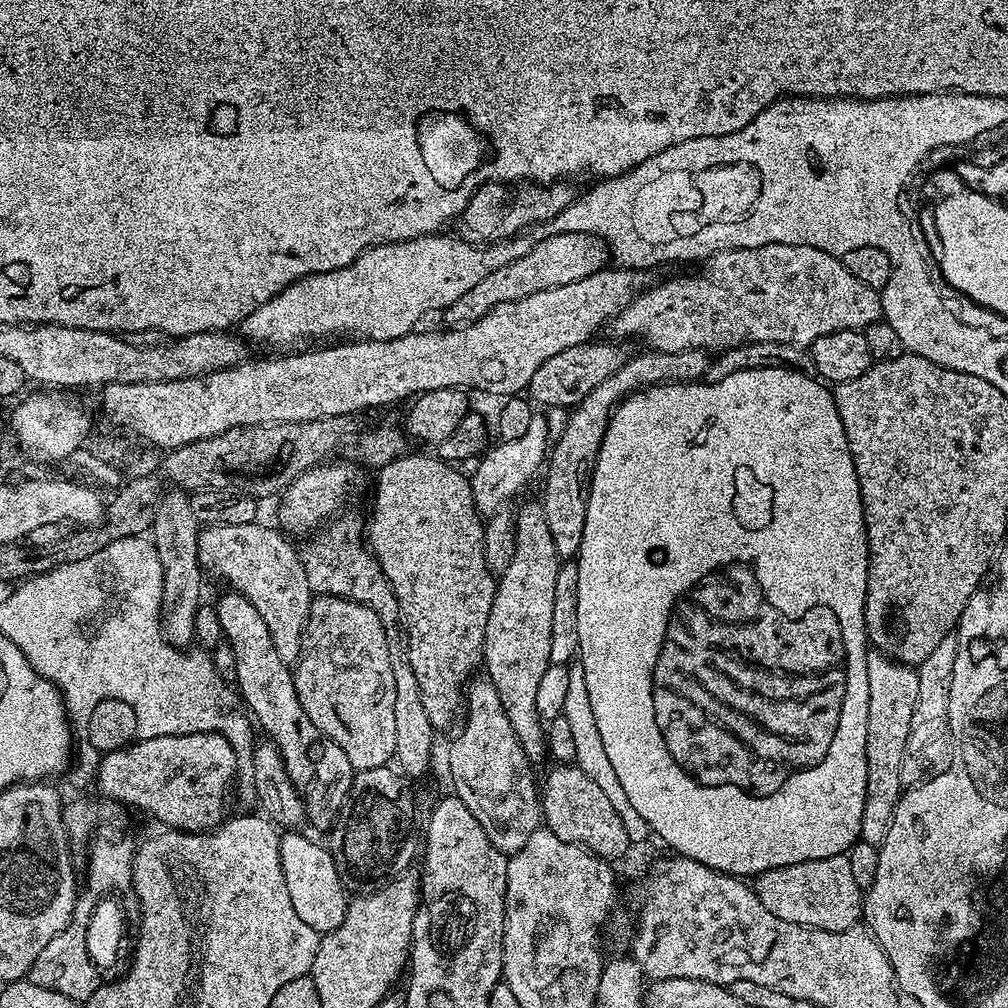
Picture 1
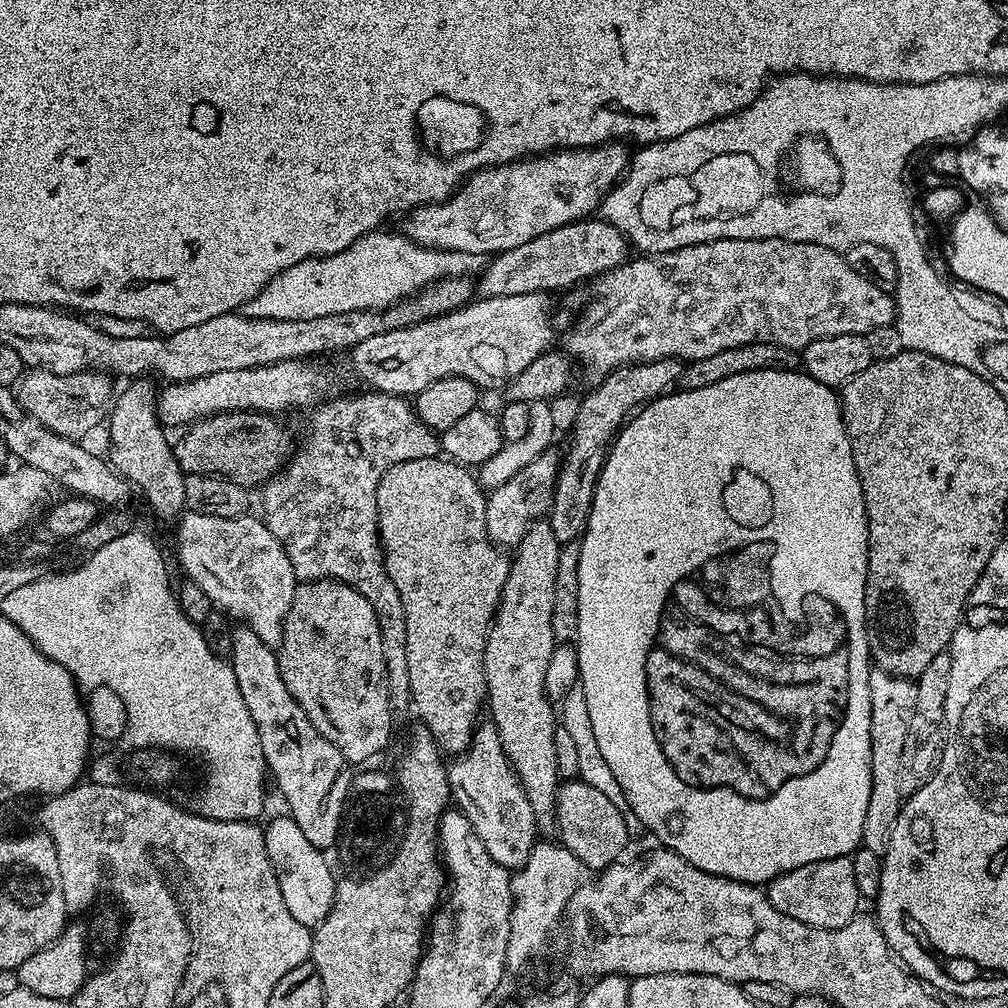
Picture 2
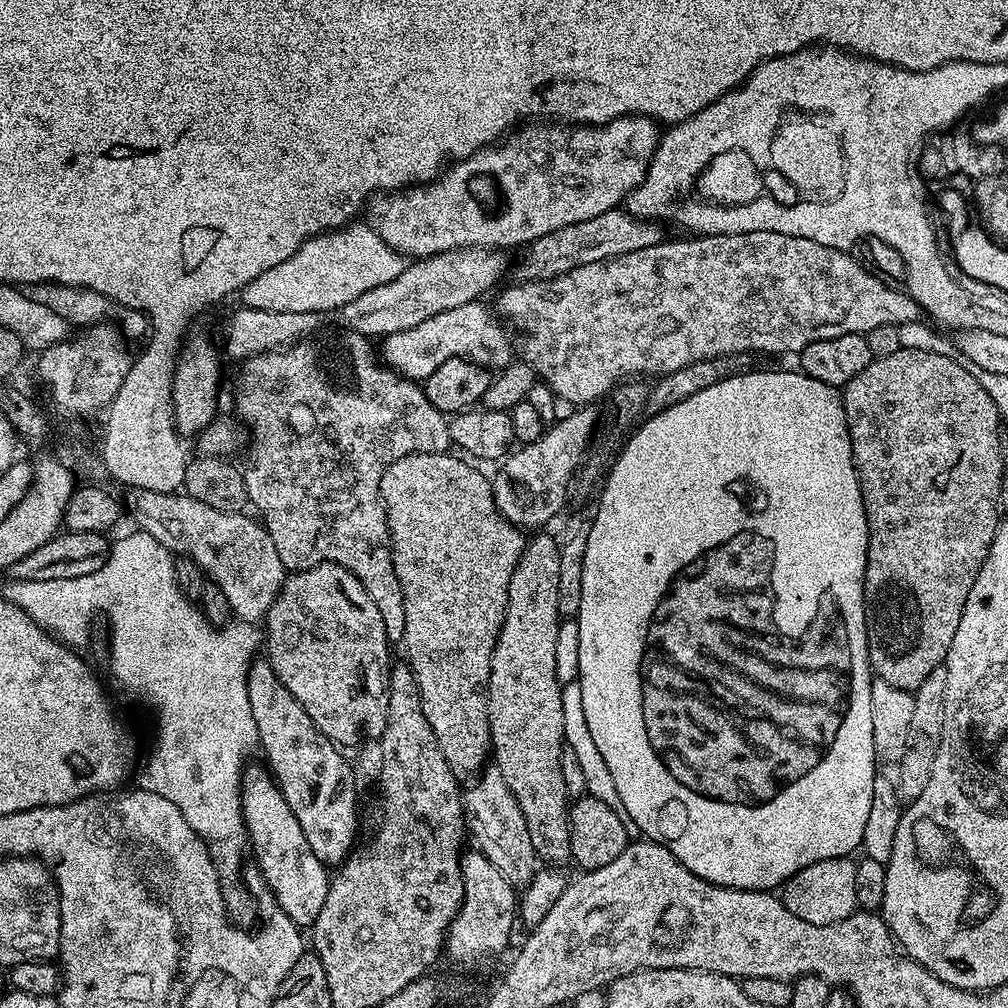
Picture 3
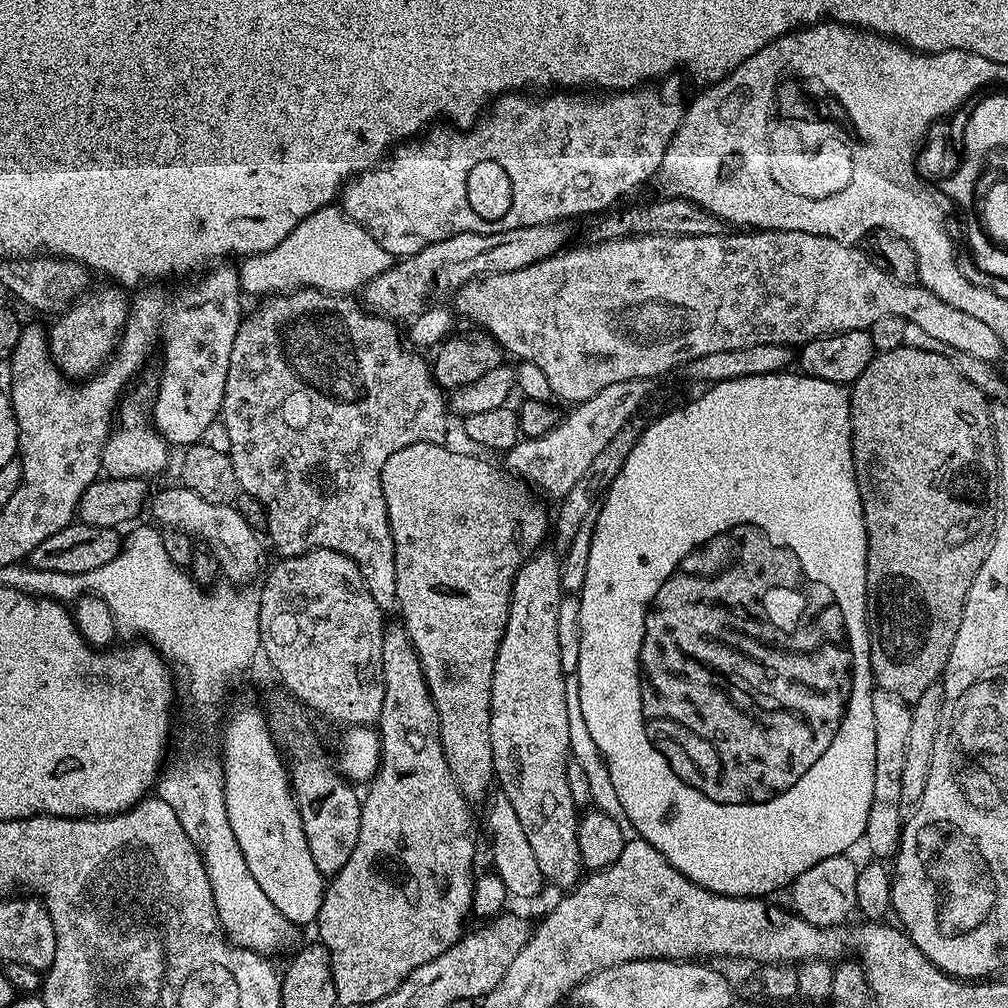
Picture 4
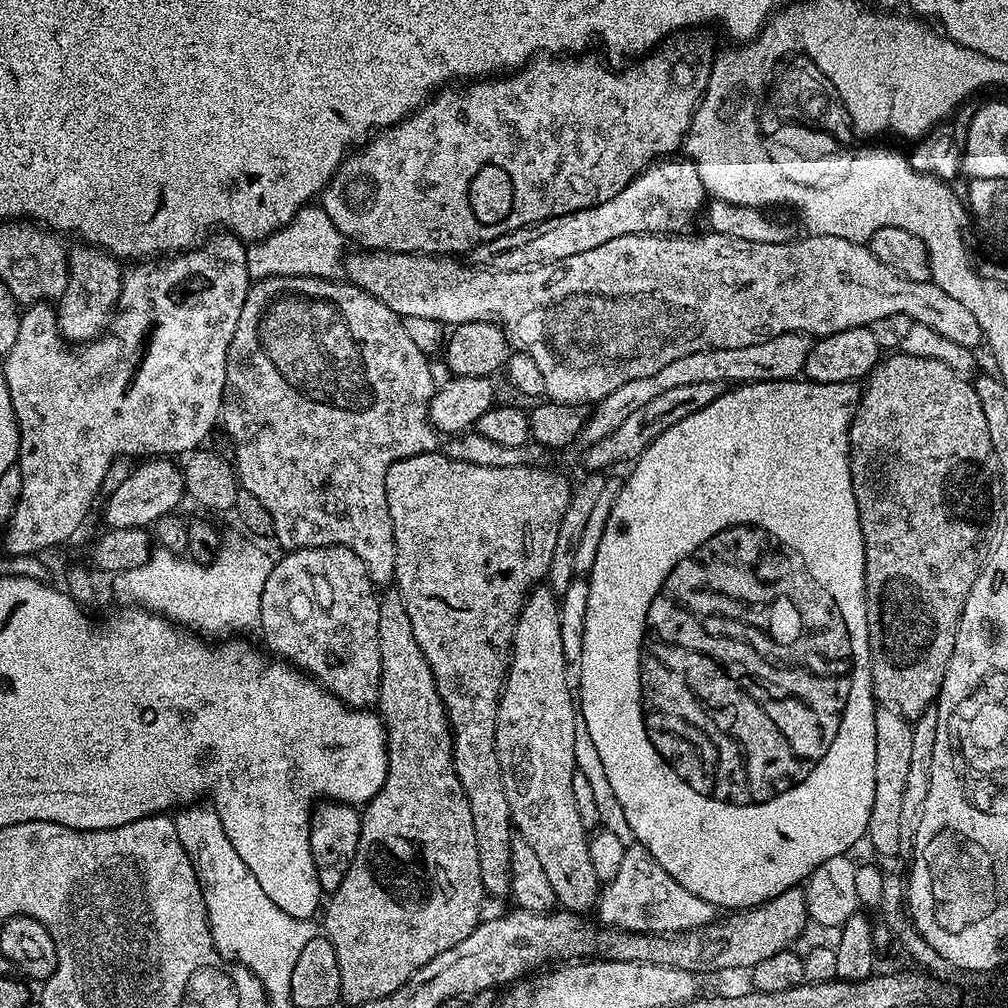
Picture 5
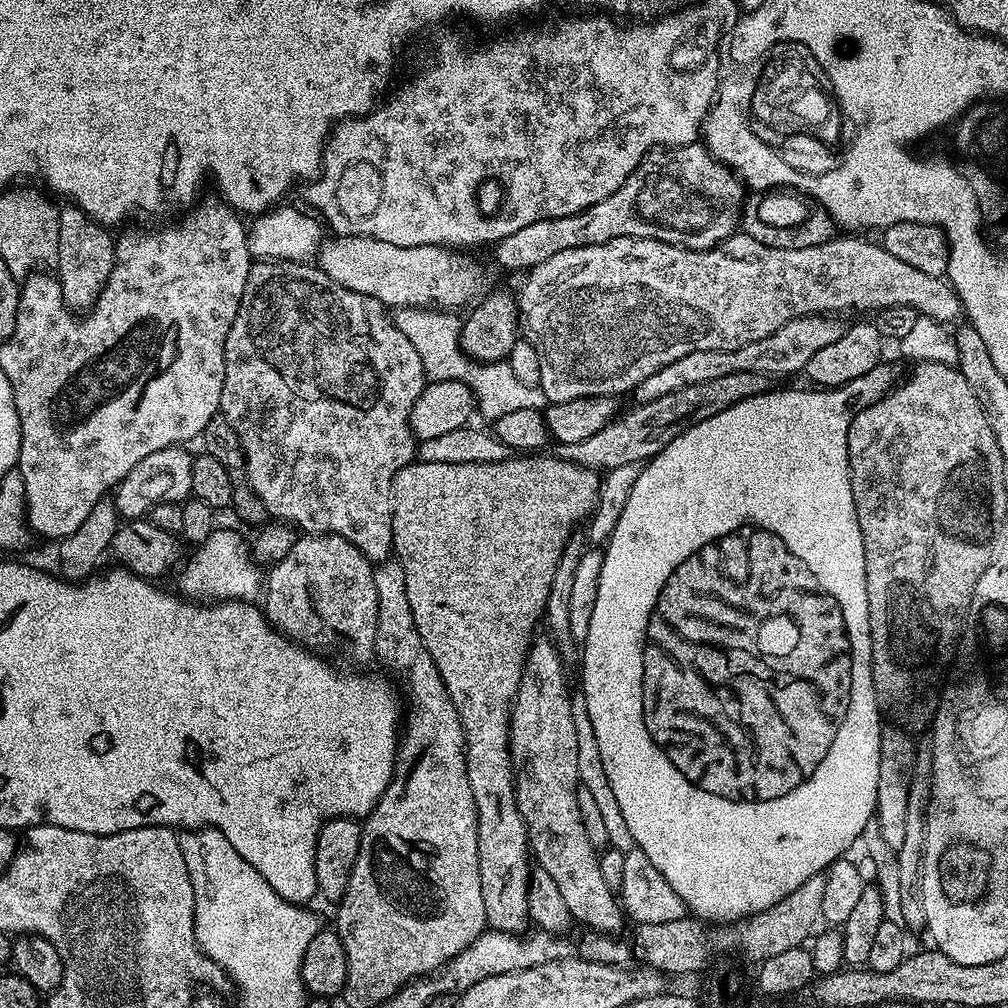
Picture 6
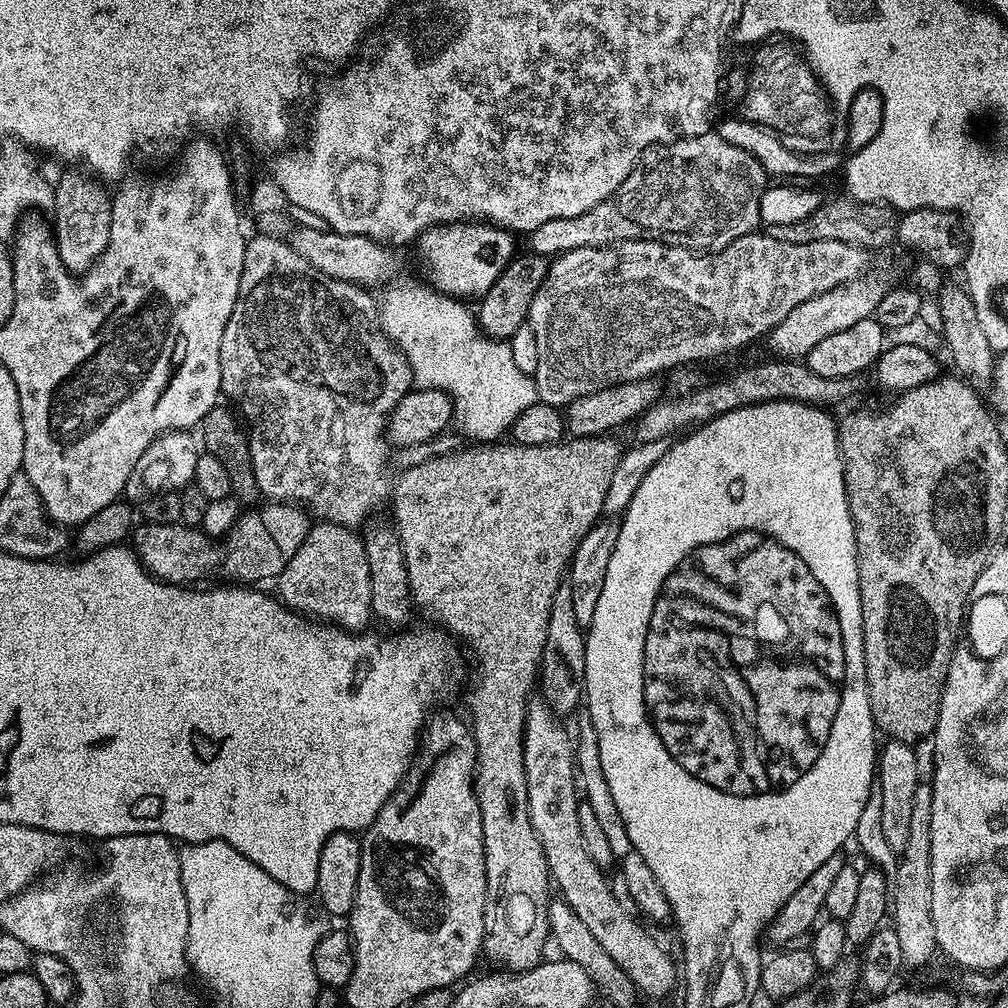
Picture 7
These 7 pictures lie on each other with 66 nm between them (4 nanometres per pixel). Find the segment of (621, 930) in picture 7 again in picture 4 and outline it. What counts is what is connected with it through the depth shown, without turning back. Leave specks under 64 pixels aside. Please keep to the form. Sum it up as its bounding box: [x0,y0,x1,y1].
[490,550,582,890]

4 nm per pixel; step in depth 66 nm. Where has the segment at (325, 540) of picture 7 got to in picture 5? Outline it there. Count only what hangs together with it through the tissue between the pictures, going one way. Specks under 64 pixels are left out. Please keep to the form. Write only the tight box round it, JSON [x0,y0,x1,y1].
[258,544,380,706]

